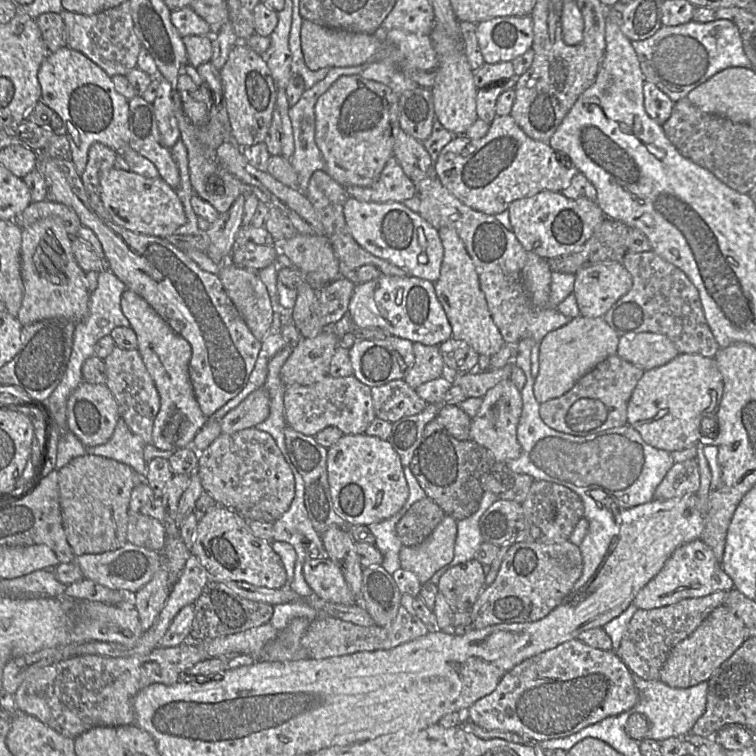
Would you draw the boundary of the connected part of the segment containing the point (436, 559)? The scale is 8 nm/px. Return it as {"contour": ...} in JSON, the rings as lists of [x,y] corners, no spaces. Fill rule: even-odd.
{"contour":[[[445,515],[434,531],[419,545],[400,550],[400,565],[419,578],[421,584],[430,582],[433,574],[449,564],[454,557],[458,521]]]}

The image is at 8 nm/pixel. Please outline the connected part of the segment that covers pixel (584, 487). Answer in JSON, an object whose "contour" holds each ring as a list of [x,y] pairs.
{"contour":[[[535,377],[526,378],[521,390],[523,408],[517,427],[517,440],[522,454],[518,459],[508,460],[506,464],[513,472],[566,486],[581,497],[588,531],[579,545],[583,572],[574,585],[575,591],[581,589],[600,568],[609,553],[610,545],[618,535],[622,513],[655,499],[657,487],[675,462],[670,452],[647,444],[629,425],[586,437],[550,428],[539,414],[540,403],[533,391]]]}

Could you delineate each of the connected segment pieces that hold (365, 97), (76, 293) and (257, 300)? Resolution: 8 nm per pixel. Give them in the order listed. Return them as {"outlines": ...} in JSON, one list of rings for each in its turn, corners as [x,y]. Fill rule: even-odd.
{"outlines":[[[[357,75],[339,77],[316,101],[315,142],[325,162],[325,171],[343,187],[369,187],[393,156],[394,138],[400,131],[398,97],[388,86]]],[[[49,216],[22,228],[20,261],[23,298],[17,319],[22,326],[58,317],[78,323],[87,317],[90,292],[87,288],[86,273],[78,265],[72,250],[72,237],[58,217]]],[[[226,262],[220,266],[218,276],[252,334],[262,341],[273,321],[273,310],[267,289],[257,272]]]]}

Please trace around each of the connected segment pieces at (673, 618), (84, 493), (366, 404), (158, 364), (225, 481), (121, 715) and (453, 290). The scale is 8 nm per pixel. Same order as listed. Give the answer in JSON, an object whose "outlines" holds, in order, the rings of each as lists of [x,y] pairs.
{"outlines":[[[[718,591],[704,597],[683,599],[660,608],[638,609],[623,635],[617,655],[633,675],[644,680],[659,680],[660,670],[671,650],[693,633],[713,610],[724,605],[727,595],[728,591]]],[[[87,453],[59,469],[62,523],[67,541],[76,556],[113,551],[127,543],[130,497],[132,490],[144,481],[145,477],[124,463]]],[[[327,374],[310,385],[289,385],[283,401],[287,424],[307,436],[315,436],[326,427],[337,427],[343,434],[362,434],[376,418],[371,387],[360,382],[353,374],[346,377]]],[[[126,289],[121,296],[121,310],[129,320],[138,341],[137,350],[153,379],[160,397],[160,409],[152,430],[152,444],[160,450],[177,450],[192,447],[198,431],[207,422],[196,400],[189,376],[192,355],[190,343],[177,334],[144,300],[132,290]]],[[[256,427],[242,429],[232,434],[220,434],[205,450],[199,452],[197,473],[204,491],[219,505],[233,511],[260,508],[276,520],[289,509],[295,496],[295,479],[288,461],[274,438]]],[[[192,644],[156,648],[152,652],[132,657],[112,658],[99,655],[72,657],[56,664],[39,668],[28,675],[14,693],[17,709],[33,716],[59,734],[75,739],[94,727],[123,726],[135,724],[133,700],[147,686],[154,683],[173,685],[180,675],[197,662],[211,658],[203,649]]],[[[442,227],[438,229],[438,234],[444,255],[434,289],[451,324],[452,337],[467,342],[479,355],[493,356],[506,343],[491,317],[472,259],[454,230]]]]}

